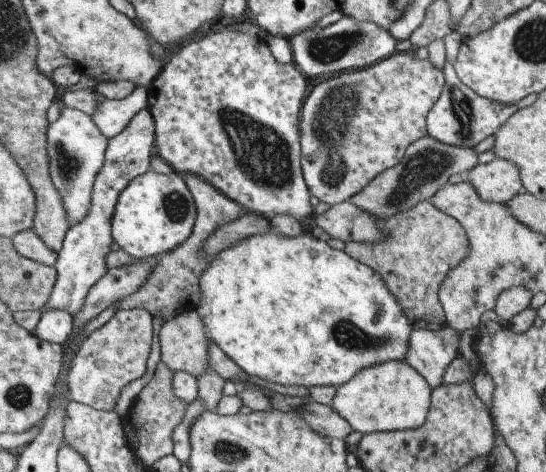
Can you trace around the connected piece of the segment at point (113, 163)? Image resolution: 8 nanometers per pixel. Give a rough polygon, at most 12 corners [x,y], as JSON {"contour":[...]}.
{"contour":[[147,106],[108,139],[87,214],[64,234],[39,310],[73,318],[108,271],[119,193],[149,170]]}

